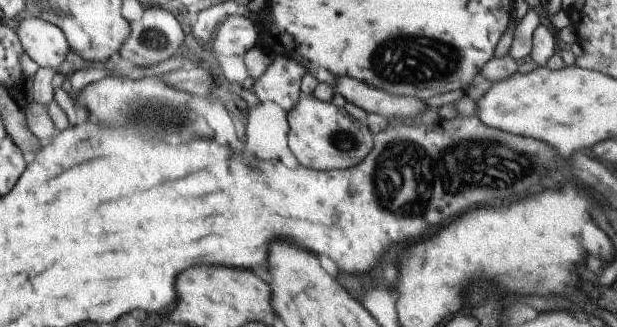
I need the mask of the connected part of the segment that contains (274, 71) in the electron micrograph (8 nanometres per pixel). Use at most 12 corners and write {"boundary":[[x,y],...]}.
{"boundary":[[280,55],[254,83],[261,103],[289,113],[305,62]]}

